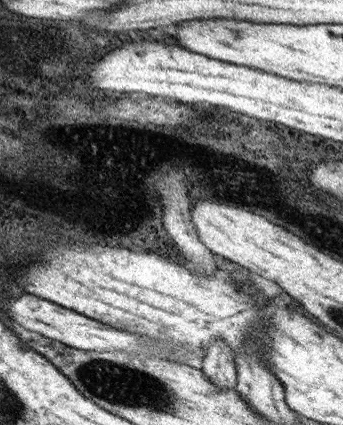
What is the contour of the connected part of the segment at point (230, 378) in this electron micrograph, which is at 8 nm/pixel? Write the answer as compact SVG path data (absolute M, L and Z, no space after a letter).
M213 339L199 369L218 389L233 389L236 383L234 361L230 346L224 340Z

